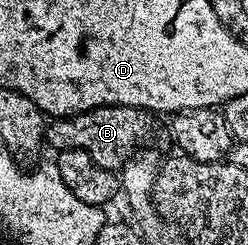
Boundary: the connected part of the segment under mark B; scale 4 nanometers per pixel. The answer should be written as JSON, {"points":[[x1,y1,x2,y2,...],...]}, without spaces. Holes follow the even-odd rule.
{"points":[[114,106,94,108,76,116,52,119,45,132,45,140,50,147,52,144,55,150,64,148,85,150,85,154,89,154,89,158,93,158,97,166,115,170,131,158,126,158,126,156,133,155,138,148,143,148,150,142,151,135,155,132,155,120,156,117,152,113,145,111,140,111,138,115,135,115,129,108],[135,116,139,116,139,120]]}

